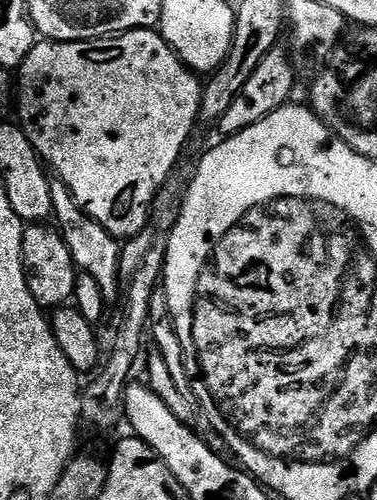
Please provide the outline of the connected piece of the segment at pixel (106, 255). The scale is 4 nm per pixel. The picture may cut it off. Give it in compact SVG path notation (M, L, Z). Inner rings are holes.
M60 181L51 182L51 205L53 206L53 219L58 231L61 232L67 249L71 249L73 265L78 272L87 277L95 277L99 284L99 293L103 293L106 304L113 305L118 302L123 291L123 276L119 269L121 260L122 240L115 238L103 225L99 225L80 207L75 197L67 189L67 185Z

